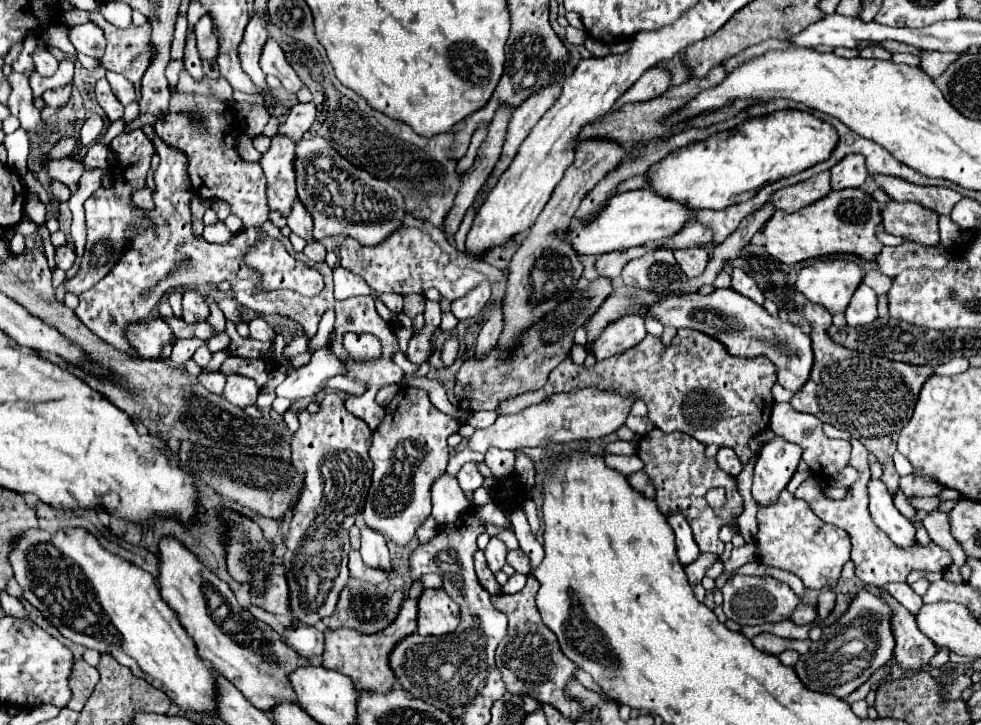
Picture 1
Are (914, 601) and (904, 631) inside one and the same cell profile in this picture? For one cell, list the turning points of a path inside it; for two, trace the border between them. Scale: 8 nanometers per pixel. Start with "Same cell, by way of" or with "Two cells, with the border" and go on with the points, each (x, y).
Two cells, with the border (878, 591), (888, 592), (898, 603), (901, 603), (915, 616)

